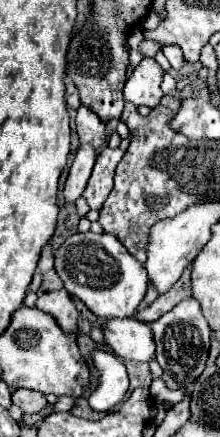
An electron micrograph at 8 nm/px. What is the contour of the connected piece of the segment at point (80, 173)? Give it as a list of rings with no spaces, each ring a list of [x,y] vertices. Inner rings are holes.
[[[81,144],[75,152],[75,160],[71,164],[71,170],[69,170],[69,178],[65,182],[65,188],[63,188],[63,196],[69,204],[73,204],[73,200],[77,200],[83,190],[85,190],[85,184],[91,176],[91,170],[93,170],[93,164],[95,164],[95,158],[97,158],[97,150],[89,144]]]

